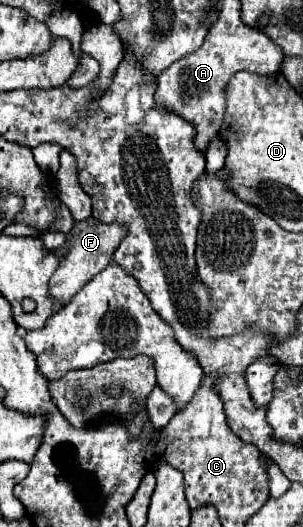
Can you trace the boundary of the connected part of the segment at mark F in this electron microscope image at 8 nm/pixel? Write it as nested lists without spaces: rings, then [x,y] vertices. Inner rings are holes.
[[[93,216],[81,222],[75,222],[73,230],[67,236],[67,252],[61,256],[59,268],[51,276],[49,282],[49,296],[51,300],[59,304],[67,304],[95,274],[105,270],[105,266],[111,262],[115,248],[125,236],[125,228],[119,224],[103,224],[95,220]]]

